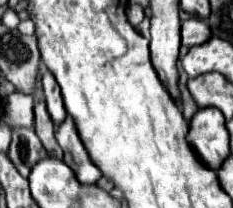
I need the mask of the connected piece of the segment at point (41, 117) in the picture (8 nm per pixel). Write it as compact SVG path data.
M38 100L34 104L34 114L36 114L36 126L34 126L34 130L36 130L38 138L42 140L44 148L48 150L48 154L52 158L62 158L62 148L58 146L58 142L54 138L54 122L50 120L50 114L46 112L44 100Z

